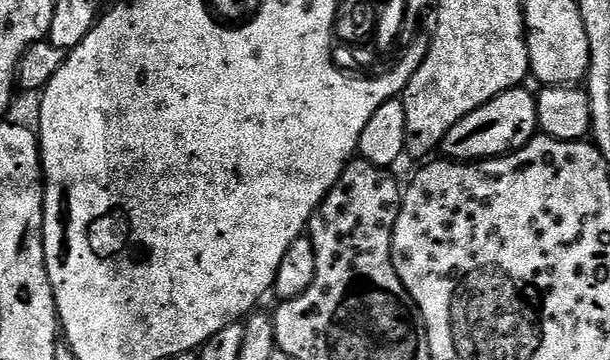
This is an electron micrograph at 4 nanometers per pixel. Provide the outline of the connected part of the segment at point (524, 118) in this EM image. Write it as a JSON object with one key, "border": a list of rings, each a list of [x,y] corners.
{"border":[[[520,88],[498,94],[496,98],[453,124],[453,128],[449,128],[441,143],[442,157],[453,162],[485,162],[489,158],[502,158],[505,154],[520,150],[536,137],[539,130],[535,100],[535,96]]]}

